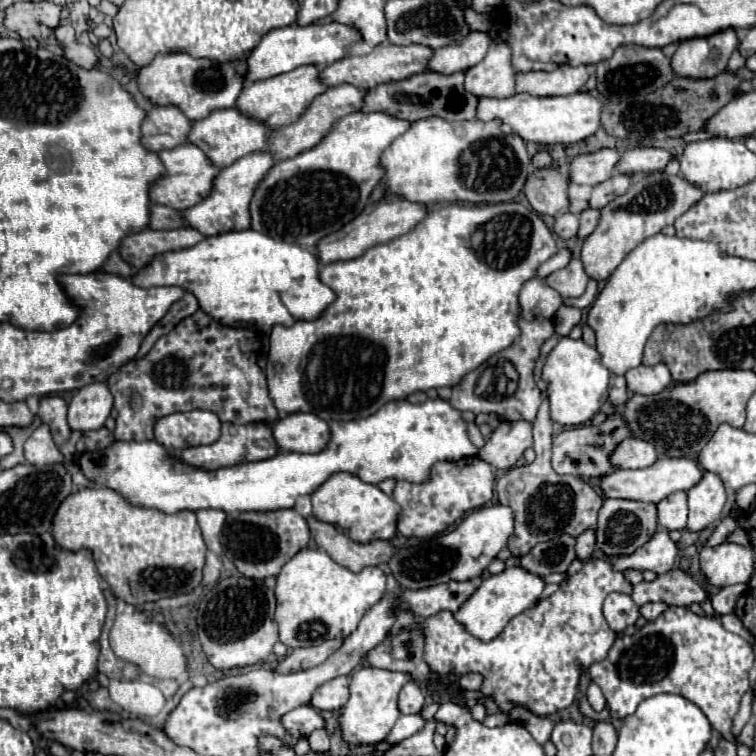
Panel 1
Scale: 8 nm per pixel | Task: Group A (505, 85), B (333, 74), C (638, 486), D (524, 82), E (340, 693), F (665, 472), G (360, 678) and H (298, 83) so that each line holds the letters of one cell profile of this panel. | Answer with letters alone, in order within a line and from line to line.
A
B
C F
D
E
G
H

